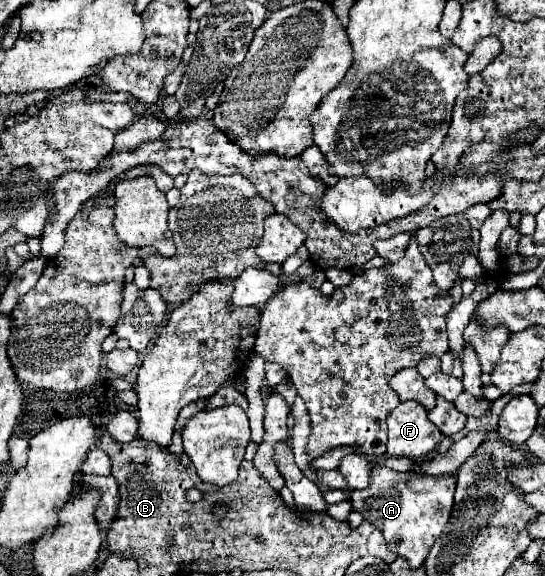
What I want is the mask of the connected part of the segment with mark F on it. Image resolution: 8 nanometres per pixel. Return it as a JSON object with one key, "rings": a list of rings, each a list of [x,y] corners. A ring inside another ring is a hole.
{"rings":[[[400,402],[396,410],[388,416],[388,454],[390,456],[406,456],[412,460],[420,460],[438,448],[442,440],[442,432],[428,420],[428,414],[418,402]]]}

